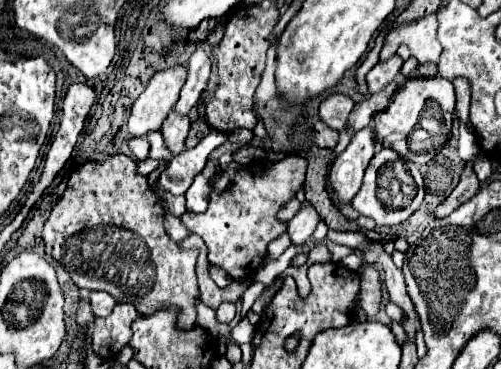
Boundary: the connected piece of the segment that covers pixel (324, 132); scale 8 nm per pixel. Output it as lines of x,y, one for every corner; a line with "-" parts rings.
321,120
315,124
315,142
317,142
319,148
335,148
337,140
339,140
339,132
331,130

